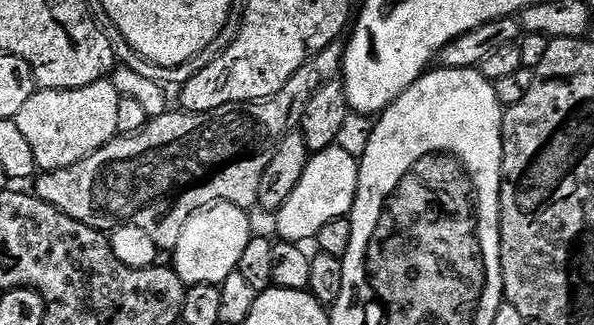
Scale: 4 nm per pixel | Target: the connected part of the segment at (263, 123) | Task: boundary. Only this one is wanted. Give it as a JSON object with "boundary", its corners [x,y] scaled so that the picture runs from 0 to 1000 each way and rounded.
{"boundary":[[[567,123],[554,145],[534,157],[534,169],[520,178],[490,234],[487,255],[466,280],[466,292],[448,298],[444,311],[392,317],[343,348],[283,342],[269,360],[253,363],[241,397],[195,415],[157,477],[123,502],[123,514],[88,532],[67,529],[56,557],[57,603],[96,637],[96,649],[116,662],[116,674],[130,674],[130,686],[143,686],[168,711],[192,711],[205,692],[229,692],[251,720],[269,772],[293,769],[298,735],[305,735],[311,686],[318,686],[322,665],[335,646],[369,618],[384,618],[418,649],[434,634],[439,538],[446,538],[446,514],[453,514],[460,465],[466,465],[476,418],[502,388],[525,292],[549,249],[562,249],[572,234],[579,148],[579,129]]]}

